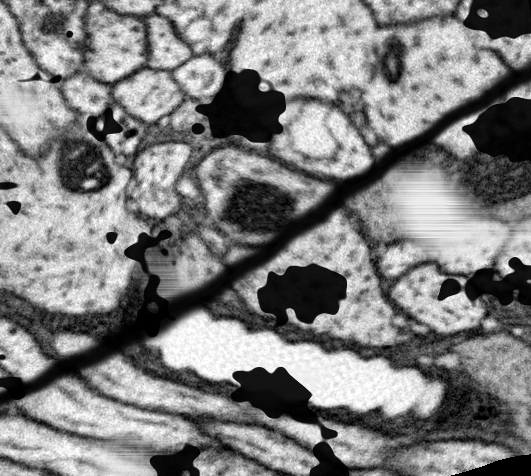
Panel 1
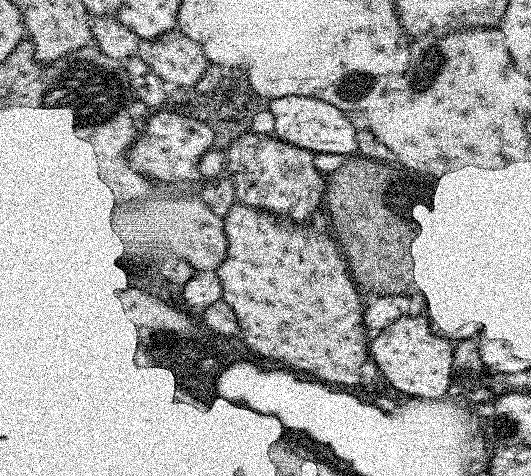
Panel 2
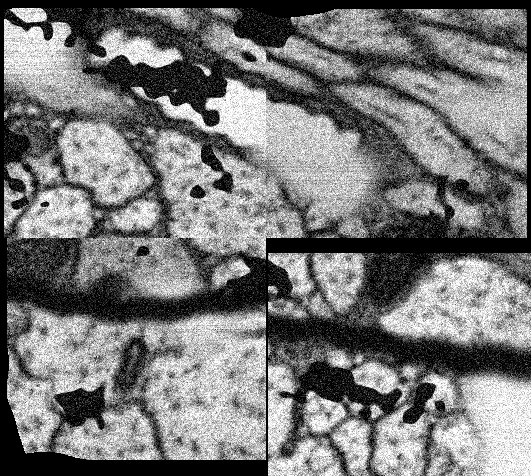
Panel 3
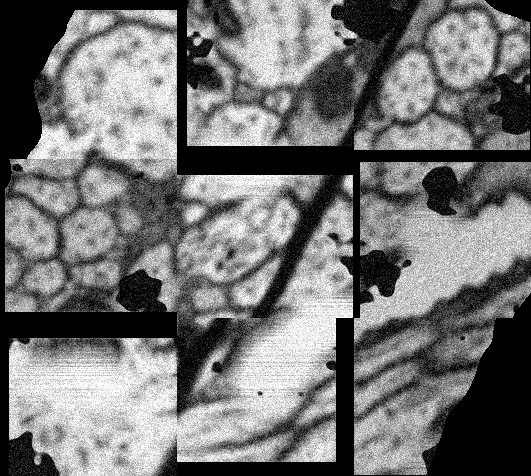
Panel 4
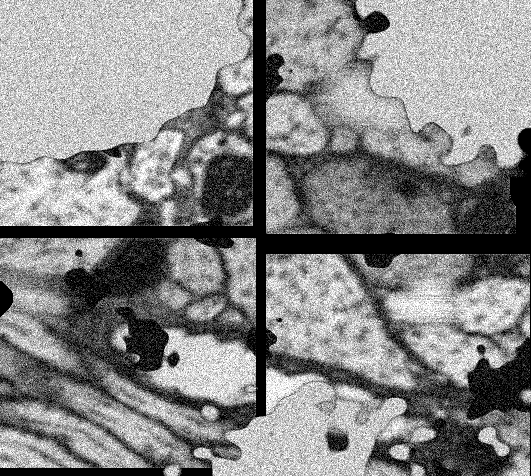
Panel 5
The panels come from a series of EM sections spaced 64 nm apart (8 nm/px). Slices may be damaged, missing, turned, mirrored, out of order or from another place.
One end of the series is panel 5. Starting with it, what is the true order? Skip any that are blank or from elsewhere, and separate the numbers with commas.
5, 1, 3, 4, 2

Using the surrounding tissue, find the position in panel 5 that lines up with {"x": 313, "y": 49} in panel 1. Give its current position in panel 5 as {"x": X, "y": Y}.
{"x": 291, "y": 51}

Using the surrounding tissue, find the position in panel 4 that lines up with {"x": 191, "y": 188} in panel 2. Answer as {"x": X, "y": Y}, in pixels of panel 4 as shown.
{"x": 182, "y": 317}

